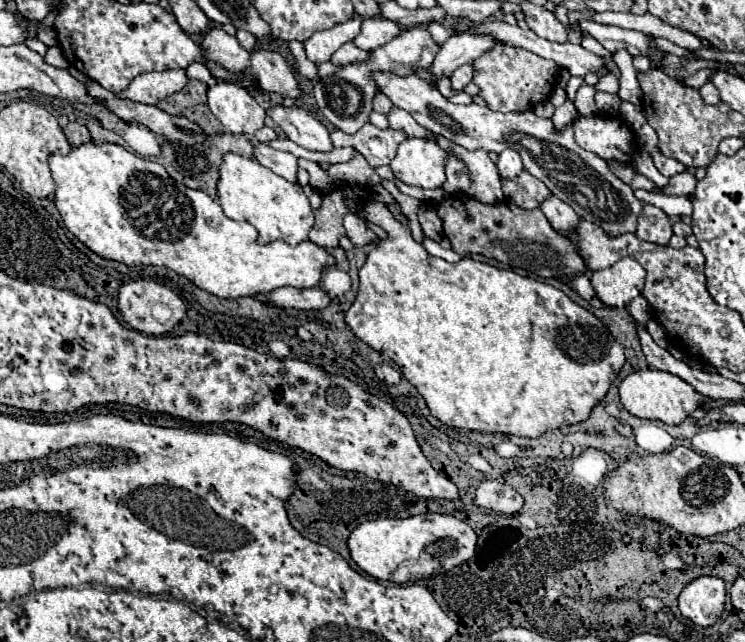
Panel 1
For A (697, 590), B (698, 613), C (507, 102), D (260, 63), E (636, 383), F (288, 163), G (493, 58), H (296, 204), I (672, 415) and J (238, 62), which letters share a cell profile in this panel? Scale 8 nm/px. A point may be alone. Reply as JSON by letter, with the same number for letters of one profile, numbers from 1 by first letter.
{"A":1,"B":1,"C":2,"D":3,"E":4,"F":5,"G":2,"H":6,"I":4,"J":7}

